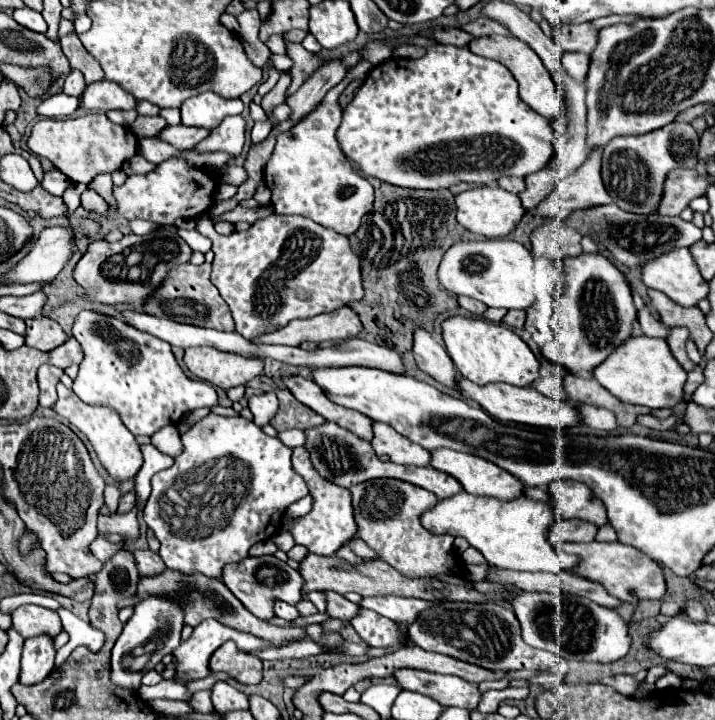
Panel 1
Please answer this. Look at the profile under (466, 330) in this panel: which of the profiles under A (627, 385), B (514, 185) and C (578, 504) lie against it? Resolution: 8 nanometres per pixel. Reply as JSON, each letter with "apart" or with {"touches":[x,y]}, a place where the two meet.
{"A":"apart","B":"apart","C":"apart"}

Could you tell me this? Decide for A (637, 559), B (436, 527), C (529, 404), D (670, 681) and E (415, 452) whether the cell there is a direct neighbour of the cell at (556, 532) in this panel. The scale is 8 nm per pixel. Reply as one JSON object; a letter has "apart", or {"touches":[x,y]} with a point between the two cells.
{"A":{"touches":[574,542]},"B":{"touches":[548,532]},"C":"apart","D":"apart","E":"apart"}

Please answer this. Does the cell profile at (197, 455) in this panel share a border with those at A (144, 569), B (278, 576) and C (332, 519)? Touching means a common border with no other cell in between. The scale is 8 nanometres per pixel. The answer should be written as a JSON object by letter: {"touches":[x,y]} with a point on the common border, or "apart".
{"A":{"touches":[162,560]},"B":{"touches":[230,563]},"C":{"touches":[299,473]}}

